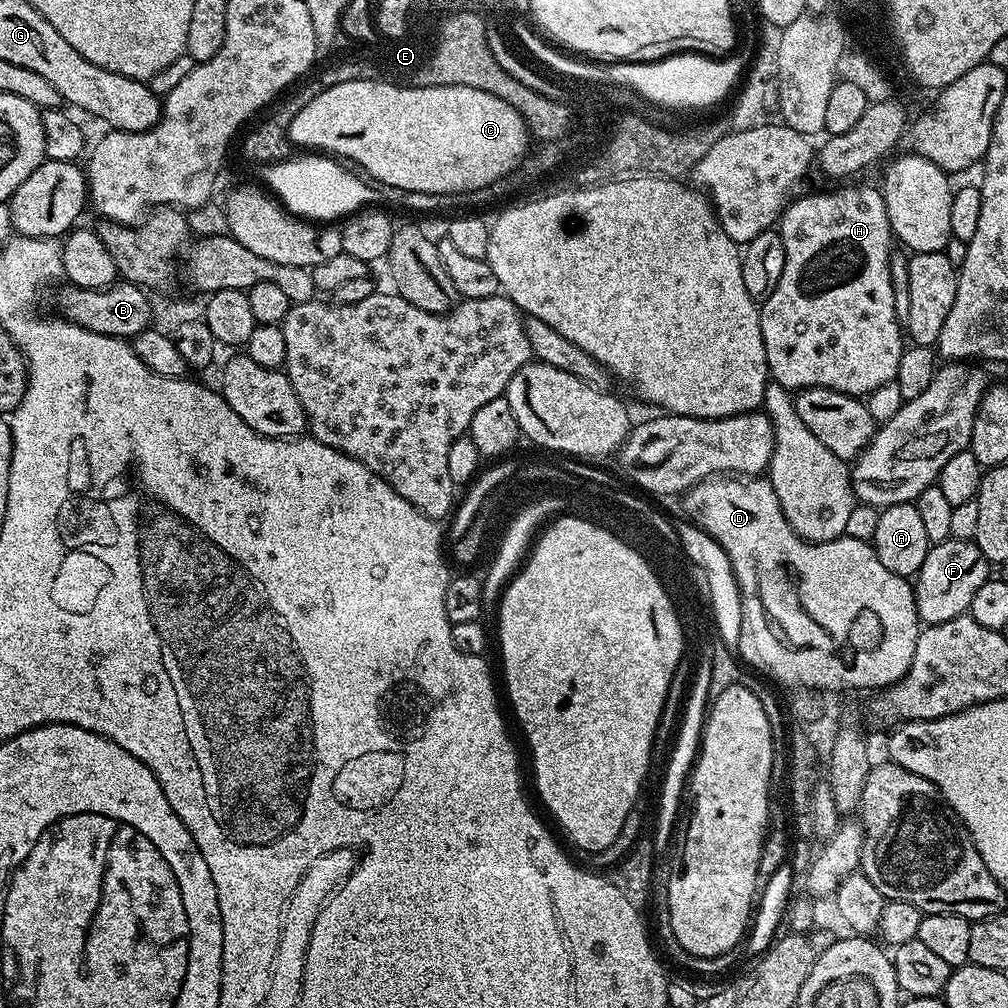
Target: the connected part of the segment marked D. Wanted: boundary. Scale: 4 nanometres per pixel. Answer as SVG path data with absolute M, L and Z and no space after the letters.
M713 478L695 484L693 488L683 493L684 508L688 511L687 519L707 532L716 540L718 546L729 556L733 576L740 591L741 638L738 645L738 656L745 665L757 668L768 676L773 676L780 684L789 684L796 690L815 690L817 693L833 694L844 692L847 688L876 688L883 690L889 684L896 684L906 674L910 662L914 658L914 646L922 631L920 615L916 613L916 594L913 585L907 579L882 566L878 562L876 552L867 540L847 535L840 536L837 540L822 540L813 542L803 540L796 531L786 522L786 514L782 514L782 506L778 502L778 494L774 490L771 479L768 478Z

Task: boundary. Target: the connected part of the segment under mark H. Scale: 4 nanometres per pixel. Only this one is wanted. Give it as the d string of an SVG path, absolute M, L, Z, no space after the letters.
M856 184L837 192L816 192L801 200L793 199L778 221L778 231L786 250L782 278L778 278L776 289L759 305L769 377L789 390L829 388L861 398L895 380L906 336L894 310L890 278L894 237L883 191Z

